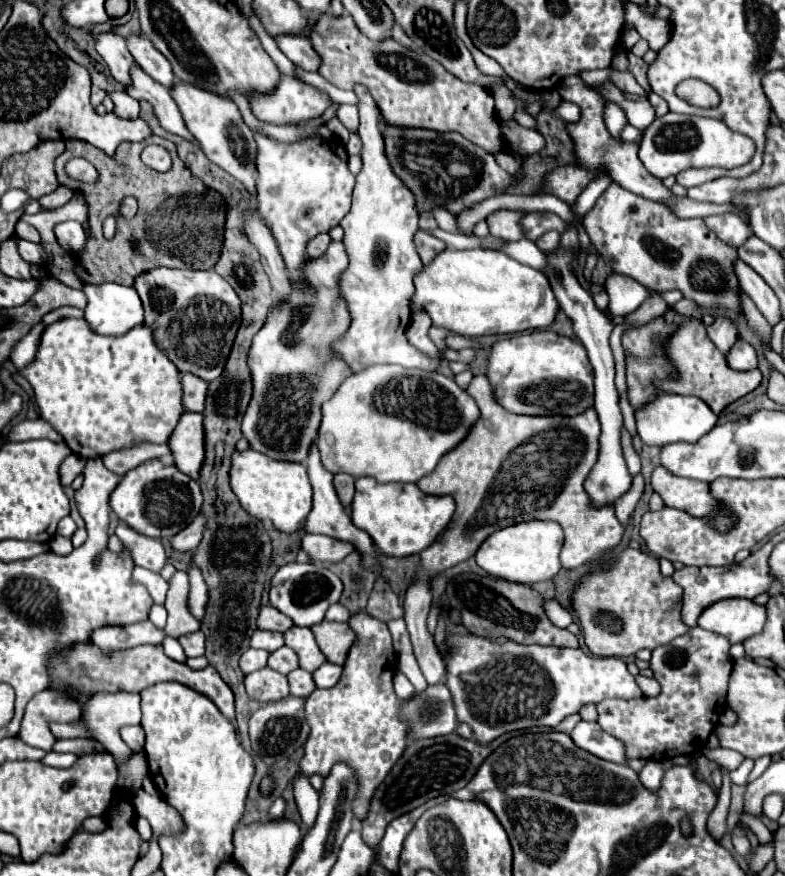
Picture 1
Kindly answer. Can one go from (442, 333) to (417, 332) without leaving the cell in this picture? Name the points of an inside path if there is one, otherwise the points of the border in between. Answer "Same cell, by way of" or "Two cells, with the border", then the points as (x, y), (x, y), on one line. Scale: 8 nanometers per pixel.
Two cells, with the border (433, 325), (431, 326), (431, 328), (429, 328), (428, 335), (429, 338), (433, 341), (433, 344), (435, 344), (435, 346), (439, 349), (441, 356)

